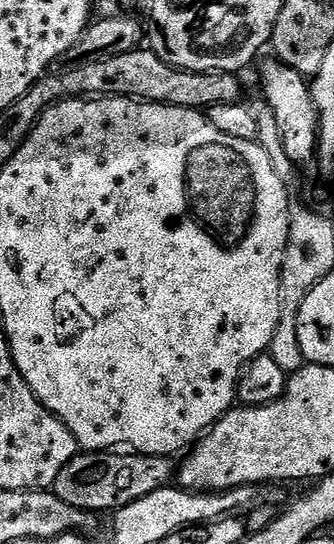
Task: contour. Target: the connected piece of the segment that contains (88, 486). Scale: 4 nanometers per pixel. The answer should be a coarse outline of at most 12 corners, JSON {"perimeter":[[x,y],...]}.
{"perimeter":[[84,451],[51,490],[115,513],[174,479],[167,455]]}

